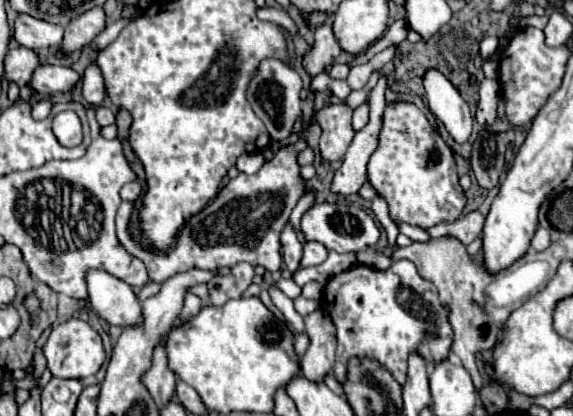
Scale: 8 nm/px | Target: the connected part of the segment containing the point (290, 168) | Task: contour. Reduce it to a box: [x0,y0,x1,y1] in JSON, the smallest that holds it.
[116,142,306,282]

